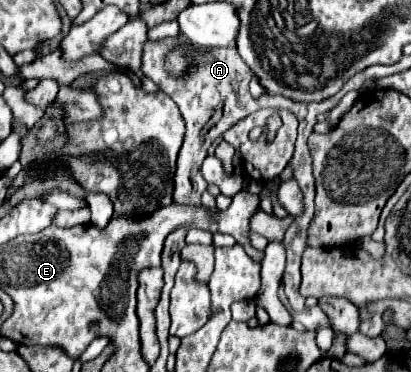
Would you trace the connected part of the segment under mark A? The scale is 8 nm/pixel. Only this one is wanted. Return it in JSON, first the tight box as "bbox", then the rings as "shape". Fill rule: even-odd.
{"bbox":[141,37,275,207],"shape":[[[165,37],[157,41],[149,41],[145,45],[143,53],[143,65],[141,73],[149,77],[163,93],[167,93],[179,107],[187,133],[183,147],[179,151],[177,159],[177,171],[175,171],[175,187],[173,187],[173,201],[179,205],[193,205],[201,207],[201,195],[207,191],[207,181],[201,175],[201,163],[207,157],[207,149],[213,145],[217,137],[221,137],[229,127],[233,127],[237,121],[245,119],[249,113],[261,109],[261,107],[275,107],[271,99],[253,99],[249,93],[249,81],[253,79],[251,69],[241,59],[239,51],[235,47],[195,47],[187,43],[181,37]],[[175,49],[187,49],[187,67],[185,73],[173,75],[165,69],[165,59]]]}

